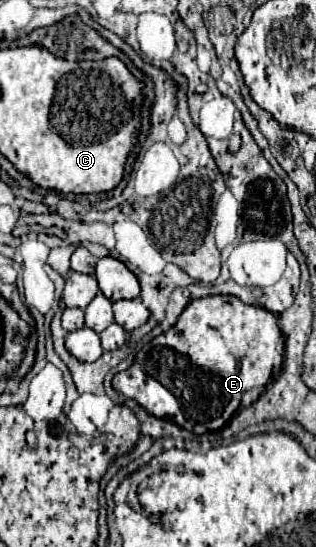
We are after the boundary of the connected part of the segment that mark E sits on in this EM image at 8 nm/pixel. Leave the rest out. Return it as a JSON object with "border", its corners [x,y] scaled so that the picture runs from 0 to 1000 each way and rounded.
{"border":[[[665,539],[601,550],[563,587],[430,649],[437,656],[418,664],[418,671],[380,678],[354,693],[361,711],[437,733],[456,748],[468,748],[475,759],[532,766],[576,784],[639,795],[652,788],[703,784],[734,759],[759,755],[772,744],[785,744],[785,737],[804,737],[835,707],[861,700],[873,686],[886,686],[899,660],[899,616],[867,572],[810,558],[778,558],[734,539]]]}

